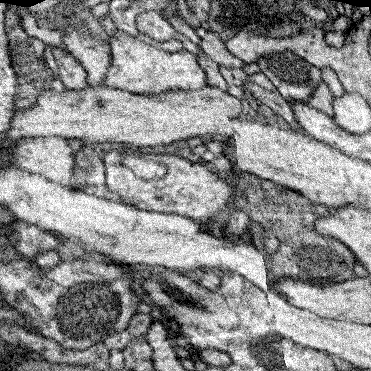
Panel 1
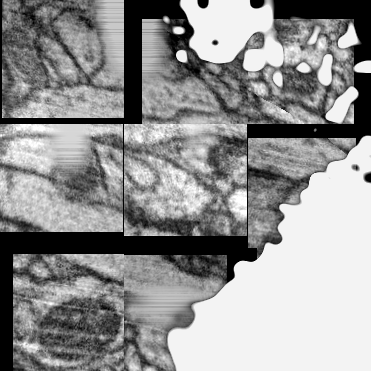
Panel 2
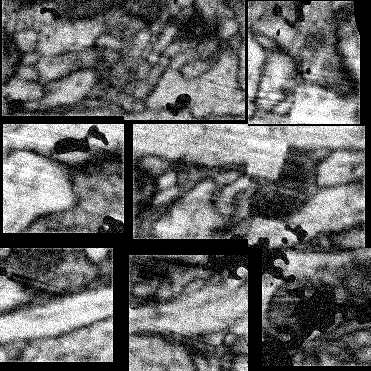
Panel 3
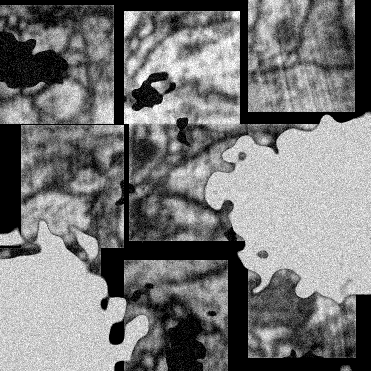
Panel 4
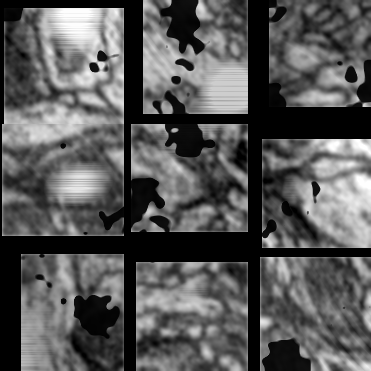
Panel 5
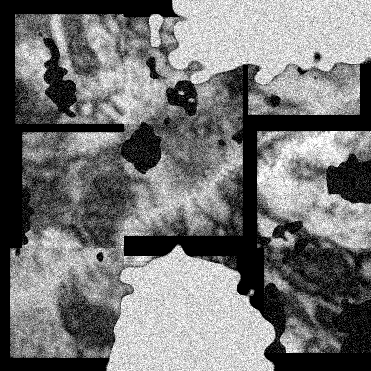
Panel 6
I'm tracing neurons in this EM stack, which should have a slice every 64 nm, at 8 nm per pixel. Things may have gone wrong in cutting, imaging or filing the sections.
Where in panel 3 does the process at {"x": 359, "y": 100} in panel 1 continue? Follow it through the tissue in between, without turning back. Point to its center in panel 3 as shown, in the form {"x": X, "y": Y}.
{"x": 19, "y": 91}

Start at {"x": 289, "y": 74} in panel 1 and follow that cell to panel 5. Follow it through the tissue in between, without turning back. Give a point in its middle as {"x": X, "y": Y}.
{"x": 353, "y": 37}

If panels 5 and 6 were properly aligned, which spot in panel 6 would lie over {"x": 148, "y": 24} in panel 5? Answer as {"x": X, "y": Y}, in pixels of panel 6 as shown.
{"x": 134, "y": 50}

